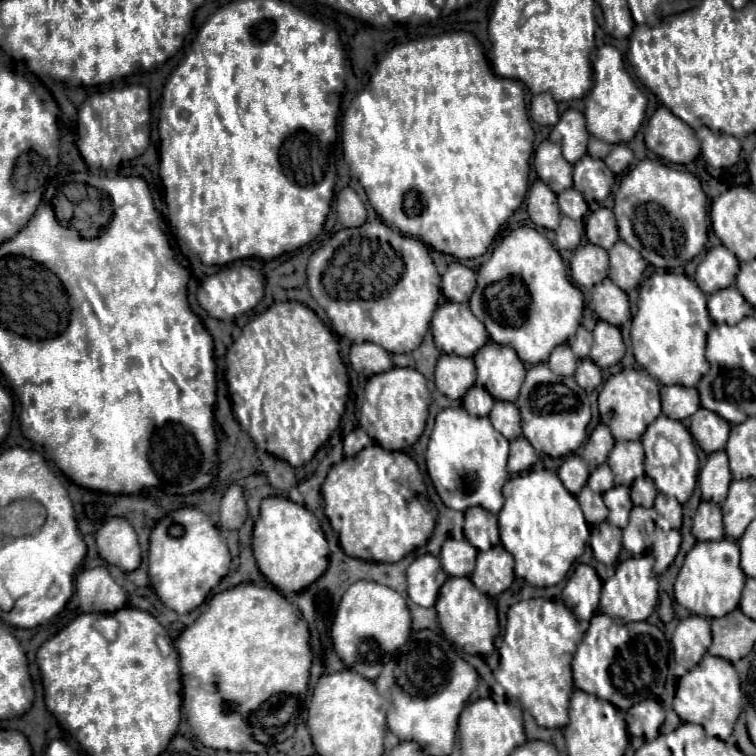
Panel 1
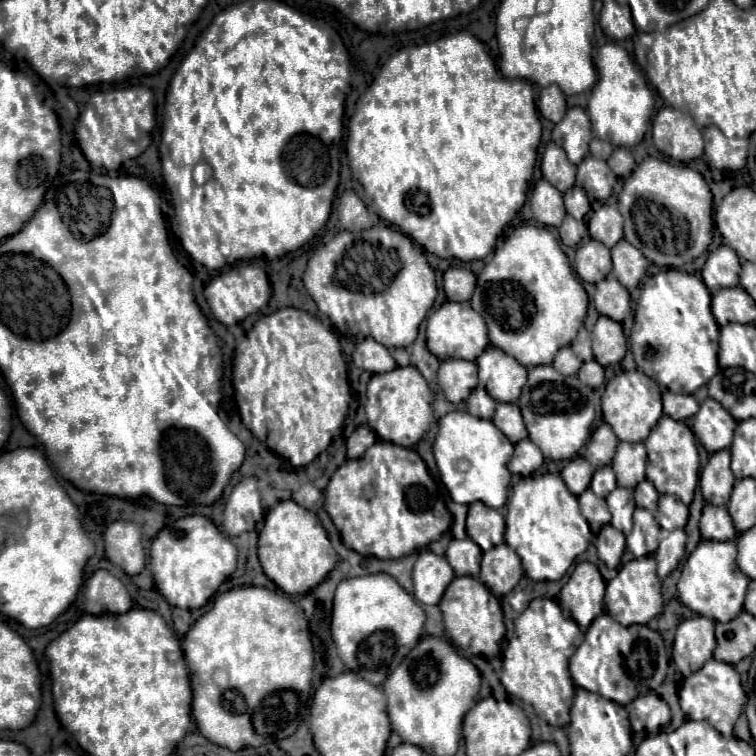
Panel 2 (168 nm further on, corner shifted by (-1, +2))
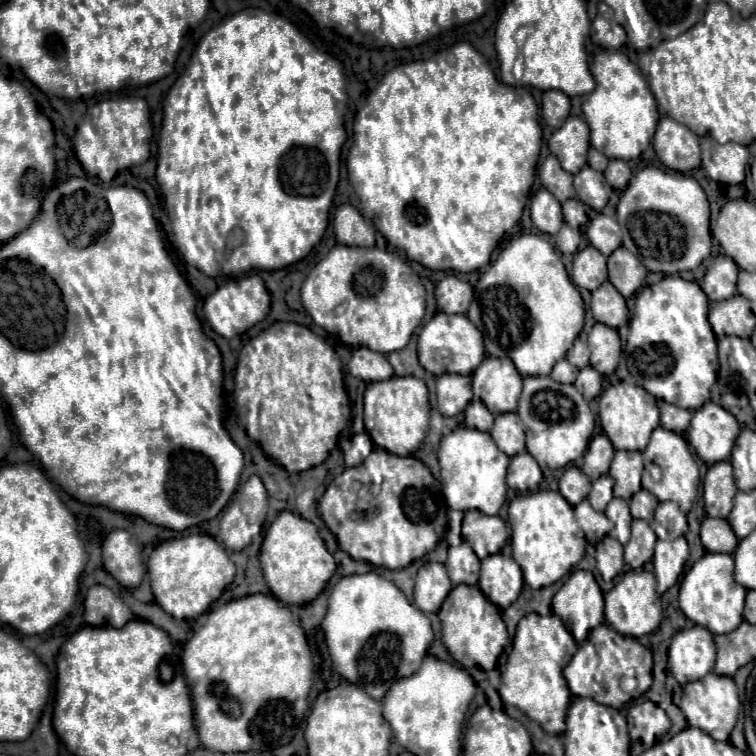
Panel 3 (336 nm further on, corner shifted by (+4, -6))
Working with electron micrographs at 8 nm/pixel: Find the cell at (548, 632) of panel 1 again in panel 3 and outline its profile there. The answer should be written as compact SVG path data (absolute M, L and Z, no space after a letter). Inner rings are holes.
M528 613L520 619L518 627L516 627L516 635L514 635L514 643L512 643L512 653L508 655L508 660L501 672L500 697L506 705L514 705L518 707L524 715L528 715L532 721L540 723L542 729L546 733L552 735L560 735L564 731L564 719L566 719L566 711L570 705L570 689L566 685L566 679L562 675L562 669L568 665L568 661L572 659L572 655L578 651L576 641L572 639L570 631L564 627L564 623L560 623L560 619L556 619L556 615L538 615L538 613Z

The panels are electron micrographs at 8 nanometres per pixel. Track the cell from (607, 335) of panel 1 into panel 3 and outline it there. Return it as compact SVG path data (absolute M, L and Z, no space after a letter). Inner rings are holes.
M596 323L588 335L588 347L590 347L590 365L602 375L612 375L622 355L622 345L616 329Z

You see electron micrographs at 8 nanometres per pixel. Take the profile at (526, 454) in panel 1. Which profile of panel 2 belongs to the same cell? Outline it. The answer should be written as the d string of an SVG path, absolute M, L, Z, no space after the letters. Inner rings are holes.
M523 439L521 443L515 445L515 455L509 463L511 473L527 477L535 473L541 465L543 465L543 455L535 443L531 443L529 439Z

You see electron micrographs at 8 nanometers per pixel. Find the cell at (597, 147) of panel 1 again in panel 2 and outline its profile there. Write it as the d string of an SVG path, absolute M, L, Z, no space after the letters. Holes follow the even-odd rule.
M597 137L591 141L589 149L591 149L591 155L597 157L597 159L609 159L609 155L613 153L613 145L607 143L607 141L601 141Z

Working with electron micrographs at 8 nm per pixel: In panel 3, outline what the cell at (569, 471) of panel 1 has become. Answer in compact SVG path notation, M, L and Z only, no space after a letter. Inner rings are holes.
M578 467L566 469L562 473L558 485L560 485L560 493L564 495L564 499L568 499L570 505L576 505L582 499L586 499L588 491L590 491L590 479Z

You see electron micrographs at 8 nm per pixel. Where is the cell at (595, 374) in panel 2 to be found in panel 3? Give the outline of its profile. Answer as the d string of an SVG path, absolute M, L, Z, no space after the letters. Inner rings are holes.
M584 367L584 369L580 369L578 379L574 381L574 387L590 401L590 399L598 397L602 391L602 375L598 371L594 371L592 367Z

